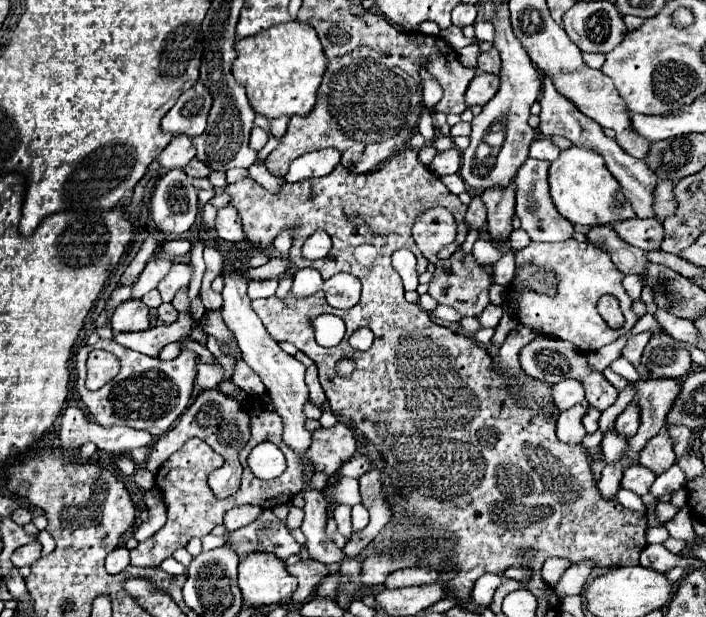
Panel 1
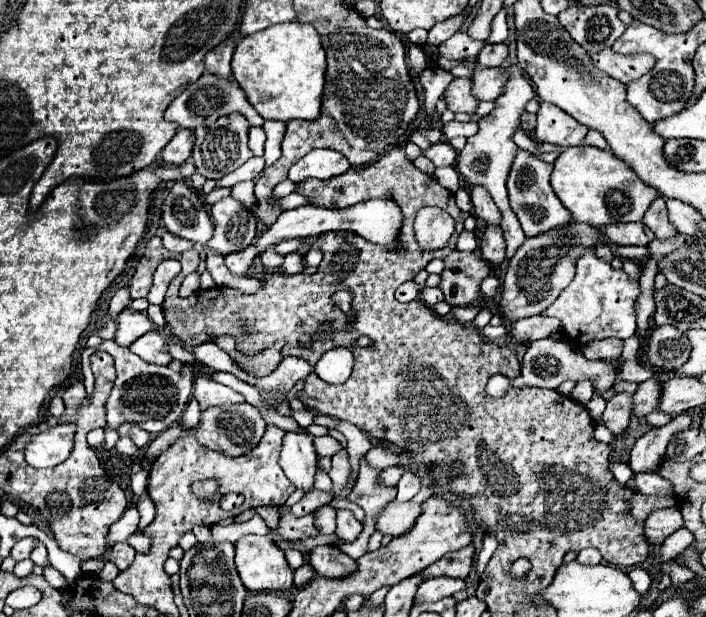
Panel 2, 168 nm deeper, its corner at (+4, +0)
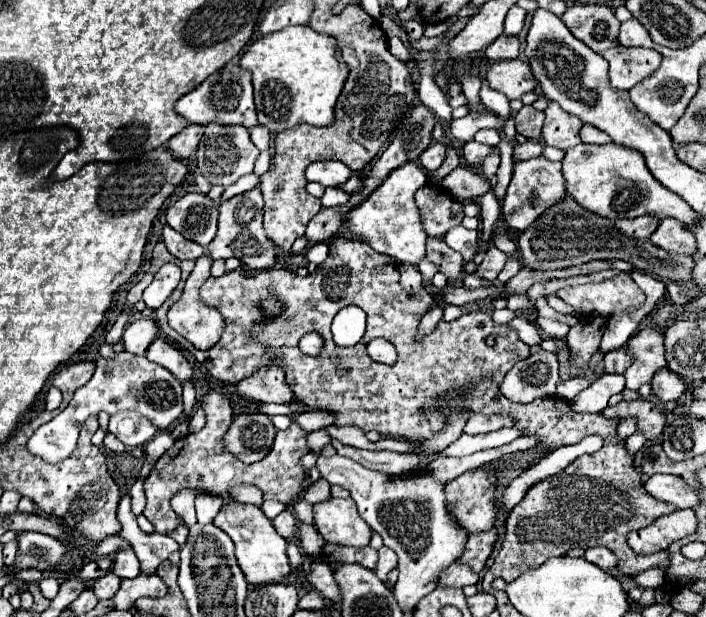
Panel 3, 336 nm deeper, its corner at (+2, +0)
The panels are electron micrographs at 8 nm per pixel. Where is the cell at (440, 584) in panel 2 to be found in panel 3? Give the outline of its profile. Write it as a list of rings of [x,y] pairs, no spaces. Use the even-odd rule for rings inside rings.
[[[454,562],[452,566],[448,566],[448,570],[444,570],[440,574],[440,582],[438,586],[454,586],[454,588],[464,588],[466,584],[476,584],[478,582],[478,574],[472,572],[466,564],[462,562]]]

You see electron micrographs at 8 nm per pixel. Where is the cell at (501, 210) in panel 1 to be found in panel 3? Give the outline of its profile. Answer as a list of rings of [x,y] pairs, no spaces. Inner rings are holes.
[[[490,246],[486,256],[484,256],[484,262],[476,266],[476,274],[482,280],[496,280],[496,276],[502,272],[504,264],[506,264],[506,254],[500,252],[498,248]]]

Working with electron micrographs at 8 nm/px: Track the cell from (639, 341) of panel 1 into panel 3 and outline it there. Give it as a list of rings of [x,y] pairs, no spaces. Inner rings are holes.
[[[574,378],[558,385],[556,396],[563,400],[572,401],[576,395],[587,388],[594,378]]]

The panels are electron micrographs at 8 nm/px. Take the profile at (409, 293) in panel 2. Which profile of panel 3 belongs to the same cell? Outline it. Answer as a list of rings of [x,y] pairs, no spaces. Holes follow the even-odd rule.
[[[398,262],[398,270],[400,270],[400,284],[404,286],[406,292],[418,292],[422,288],[422,276],[418,272],[416,266],[406,264],[406,262]]]

